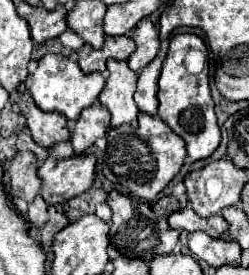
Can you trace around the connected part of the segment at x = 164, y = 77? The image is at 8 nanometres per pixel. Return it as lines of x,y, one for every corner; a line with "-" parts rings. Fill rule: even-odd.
178,34
170,40
170,48
164,60
158,80
158,116
186,142
188,156
192,160
208,158
220,144
220,128
216,124
214,102
210,96
208,71
205,69
199,74
190,74
185,65
185,57
191,50
201,51
206,55
207,47
202,38
196,34

